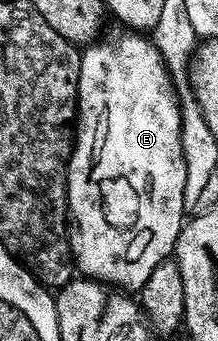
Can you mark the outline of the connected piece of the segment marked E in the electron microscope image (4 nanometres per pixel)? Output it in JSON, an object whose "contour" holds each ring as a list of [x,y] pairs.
{"contour":[[[124,31],[113,41],[97,40],[89,44],[80,55],[80,78],[78,79],[78,120],[74,130],[72,157],[68,161],[68,211],[72,238],[72,260],[75,268],[85,277],[103,281],[109,287],[120,291],[138,291],[150,279],[150,271],[158,263],[169,260],[176,248],[176,240],[186,220],[182,197],[186,184],[186,160],[183,159],[182,135],[180,134],[180,103],[172,85],[163,57],[147,36],[136,31]]]}

